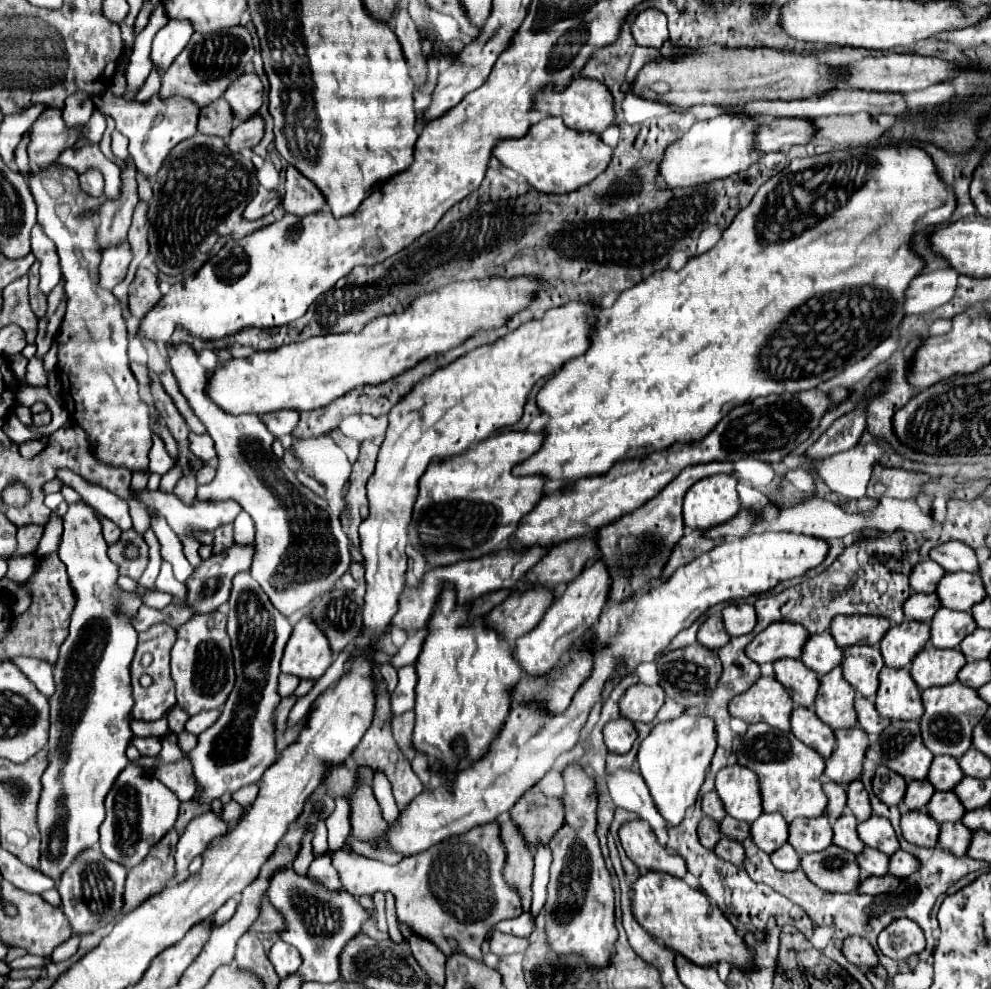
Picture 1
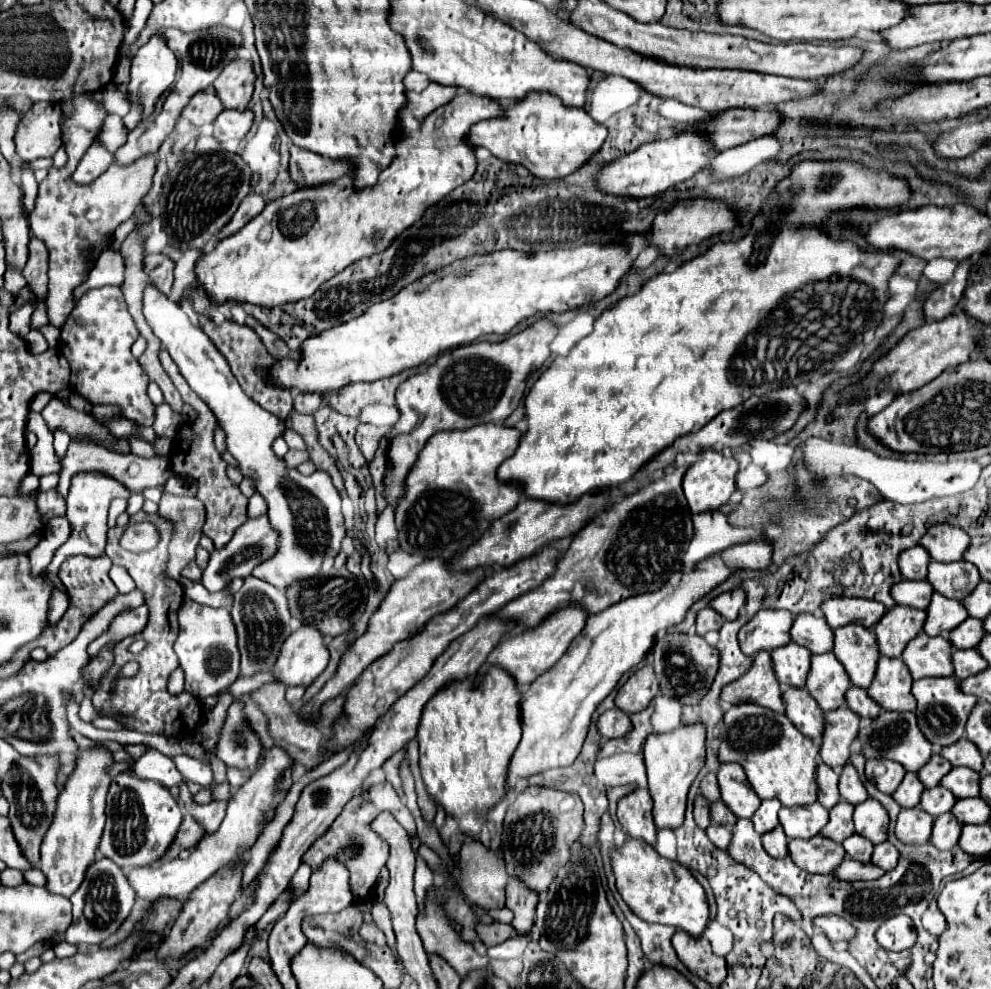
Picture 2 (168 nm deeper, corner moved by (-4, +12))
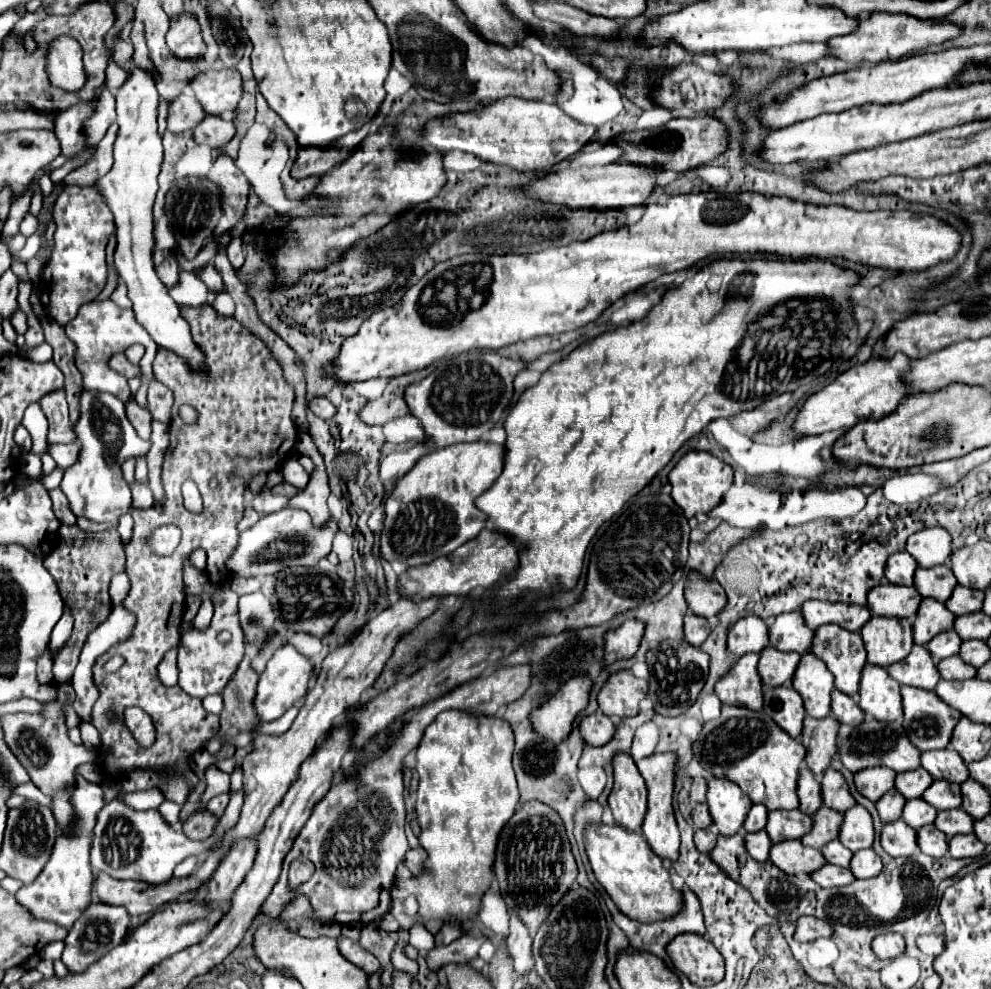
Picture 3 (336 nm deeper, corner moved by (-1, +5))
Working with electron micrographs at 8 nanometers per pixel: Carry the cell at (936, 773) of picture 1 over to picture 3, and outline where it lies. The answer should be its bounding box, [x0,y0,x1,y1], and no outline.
[895,768,933,800]

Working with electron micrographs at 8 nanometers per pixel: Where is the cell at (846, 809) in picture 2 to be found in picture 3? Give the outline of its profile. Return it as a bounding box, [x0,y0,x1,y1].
[801,806,843,848]

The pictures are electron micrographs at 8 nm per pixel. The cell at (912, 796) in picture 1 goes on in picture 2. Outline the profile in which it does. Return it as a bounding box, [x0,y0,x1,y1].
[894,773,926,807]

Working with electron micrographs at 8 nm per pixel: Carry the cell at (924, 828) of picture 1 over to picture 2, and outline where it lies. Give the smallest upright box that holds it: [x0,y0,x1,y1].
[896,807,934,845]

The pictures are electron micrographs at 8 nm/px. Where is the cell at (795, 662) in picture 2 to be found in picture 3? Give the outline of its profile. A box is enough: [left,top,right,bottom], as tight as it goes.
[757,646,801,688]

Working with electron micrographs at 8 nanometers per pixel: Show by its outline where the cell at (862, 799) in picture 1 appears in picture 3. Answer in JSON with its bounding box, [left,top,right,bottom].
[821,768,855,812]

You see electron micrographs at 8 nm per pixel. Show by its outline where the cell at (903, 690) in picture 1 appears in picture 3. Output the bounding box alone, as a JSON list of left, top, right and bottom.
[859,664,903,720]

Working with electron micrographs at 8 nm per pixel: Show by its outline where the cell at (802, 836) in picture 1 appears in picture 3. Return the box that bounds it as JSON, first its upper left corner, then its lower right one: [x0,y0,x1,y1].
[765,810,811,842]

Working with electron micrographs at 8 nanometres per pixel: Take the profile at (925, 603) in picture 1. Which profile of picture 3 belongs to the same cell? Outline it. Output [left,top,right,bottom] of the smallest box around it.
[867,584,921,618]

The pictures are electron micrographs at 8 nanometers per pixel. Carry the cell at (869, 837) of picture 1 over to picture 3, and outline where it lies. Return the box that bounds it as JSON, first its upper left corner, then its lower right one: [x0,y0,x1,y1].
[839,804,875,852]

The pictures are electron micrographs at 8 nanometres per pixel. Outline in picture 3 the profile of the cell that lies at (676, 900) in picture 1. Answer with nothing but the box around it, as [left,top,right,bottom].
[583,824,681,922]

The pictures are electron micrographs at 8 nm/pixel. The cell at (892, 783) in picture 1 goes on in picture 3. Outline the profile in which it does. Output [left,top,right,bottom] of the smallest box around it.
[853,768,895,802]

